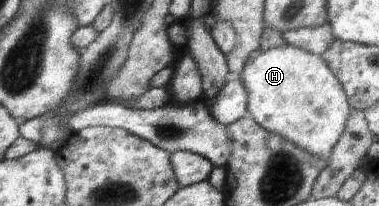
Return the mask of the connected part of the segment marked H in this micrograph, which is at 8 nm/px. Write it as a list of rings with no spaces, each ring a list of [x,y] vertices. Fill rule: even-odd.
[[[288,43],[269,51],[259,48],[249,55],[239,78],[247,90],[248,112],[261,127],[280,135],[319,159],[328,160],[331,157],[332,149],[345,129],[352,107],[341,82],[331,73],[322,55],[308,53]]]

